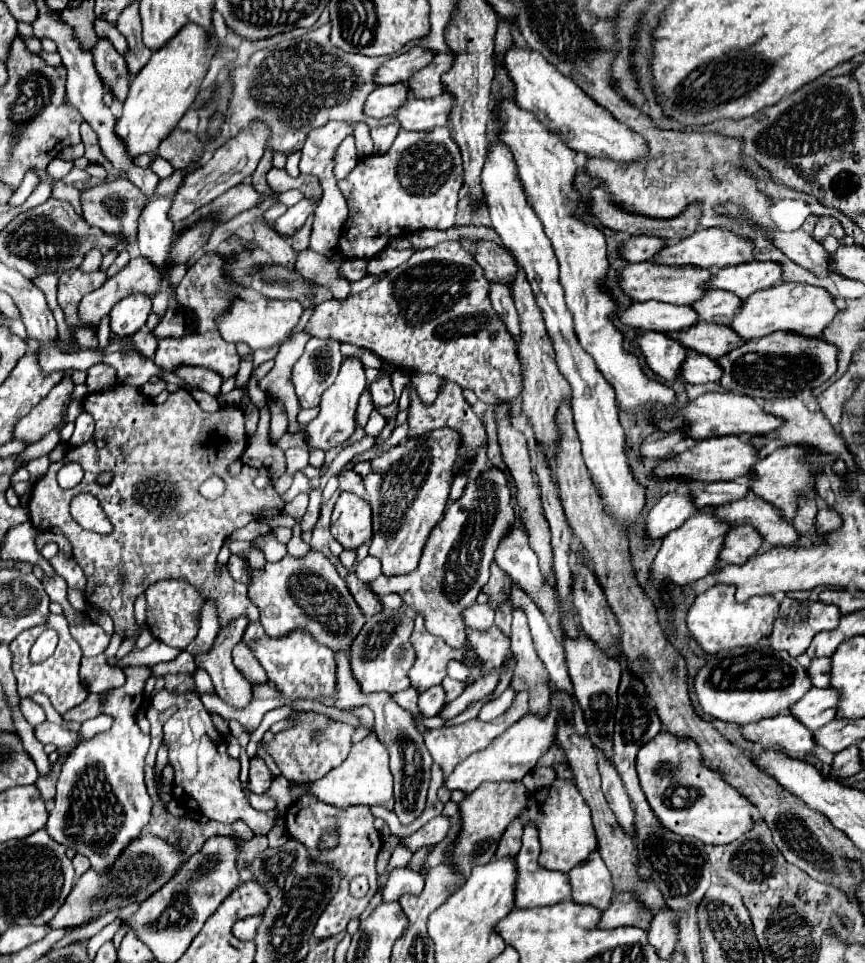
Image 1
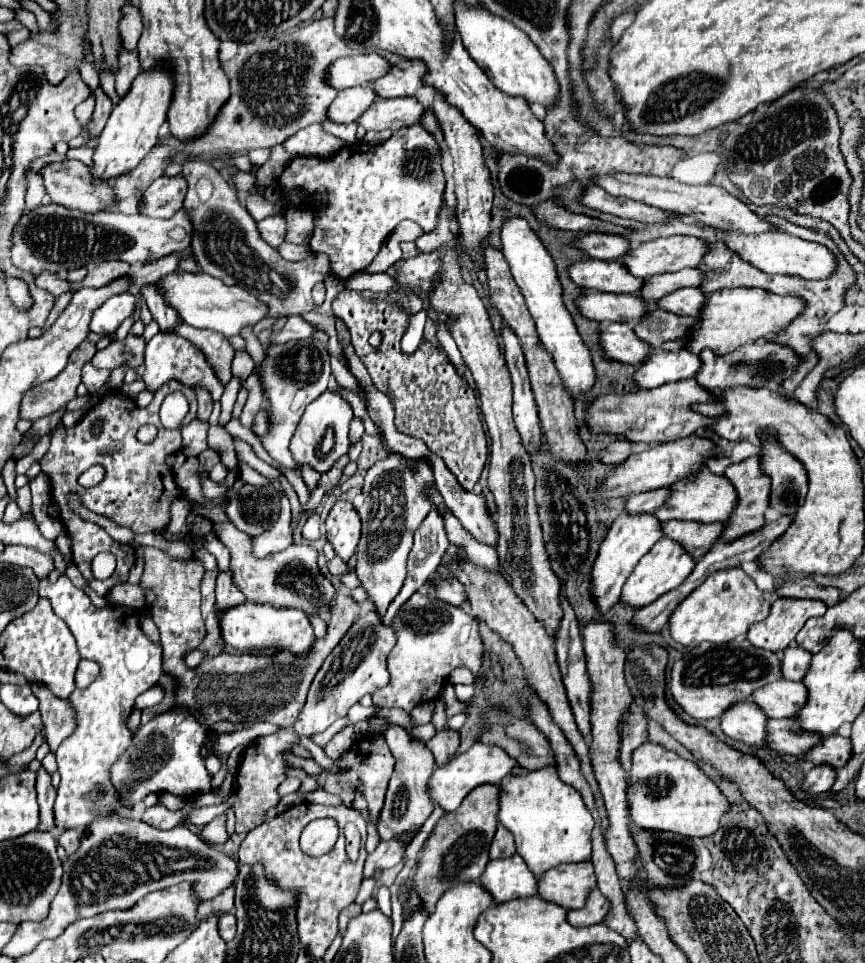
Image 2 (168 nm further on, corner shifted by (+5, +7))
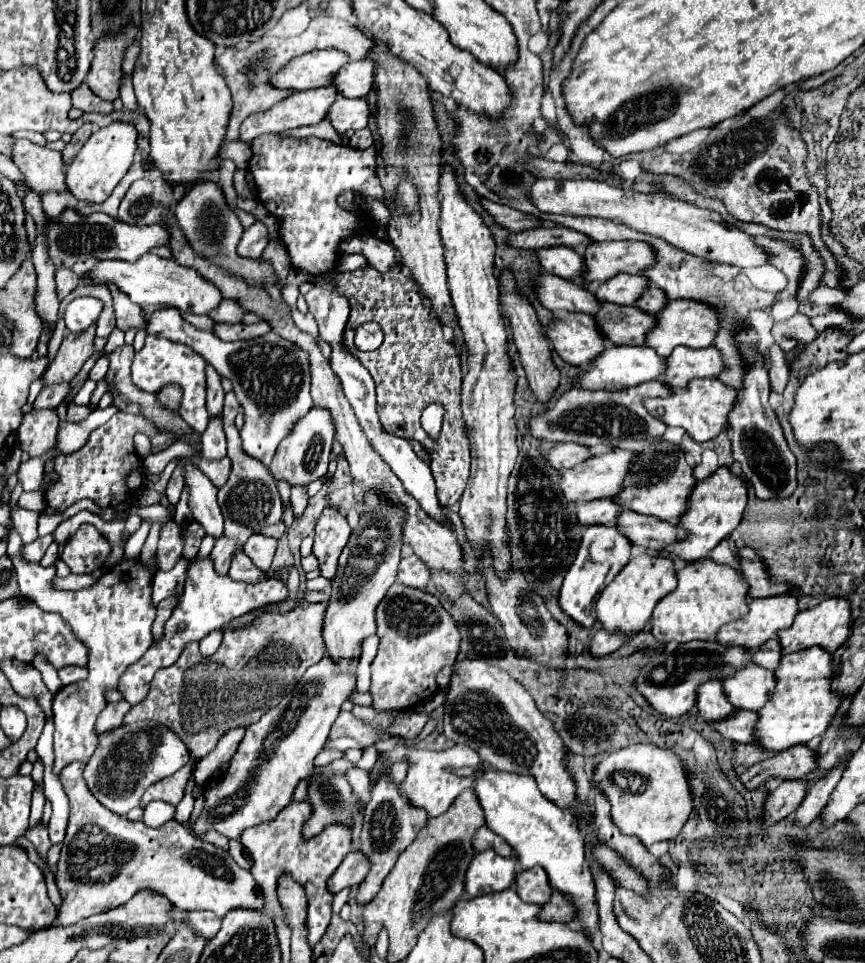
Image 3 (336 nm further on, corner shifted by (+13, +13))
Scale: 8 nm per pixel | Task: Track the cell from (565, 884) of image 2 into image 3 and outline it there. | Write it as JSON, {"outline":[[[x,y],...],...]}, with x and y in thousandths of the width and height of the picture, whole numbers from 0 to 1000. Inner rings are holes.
{"outline":[[[627,900],[601,904],[594,913],[594,923],[601,934],[620,940],[629,940],[629,936],[638,929],[638,921],[634,919],[634,911]]]}

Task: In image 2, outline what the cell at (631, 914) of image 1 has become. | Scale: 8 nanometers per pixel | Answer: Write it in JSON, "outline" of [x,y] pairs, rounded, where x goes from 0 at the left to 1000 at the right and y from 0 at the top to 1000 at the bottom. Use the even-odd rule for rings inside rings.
{"outline":[[[687,923],[682,929],[680,929],[680,938],[675,944],[668,944],[668,946],[659,946],[657,954],[661,961],[687,961],[687,958],[694,958],[698,956],[698,952],[705,948],[705,936],[694,927],[694,923]]]}

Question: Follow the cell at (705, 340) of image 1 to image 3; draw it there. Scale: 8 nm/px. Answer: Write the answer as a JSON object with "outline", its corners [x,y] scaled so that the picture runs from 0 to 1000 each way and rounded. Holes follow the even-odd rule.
{"outline":[[[698,315],[694,323],[687,327],[687,333],[698,352],[708,358],[742,358],[745,346],[754,342],[756,327],[742,325],[733,317],[708,317]]]}

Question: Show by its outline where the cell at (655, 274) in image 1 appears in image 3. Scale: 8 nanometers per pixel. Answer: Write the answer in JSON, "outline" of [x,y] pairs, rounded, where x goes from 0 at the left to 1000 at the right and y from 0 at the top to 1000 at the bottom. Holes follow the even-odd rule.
{"outline":[[[631,256],[620,261],[624,275],[643,288],[650,290],[666,290],[671,288],[671,279],[675,279],[675,269],[659,256]]]}

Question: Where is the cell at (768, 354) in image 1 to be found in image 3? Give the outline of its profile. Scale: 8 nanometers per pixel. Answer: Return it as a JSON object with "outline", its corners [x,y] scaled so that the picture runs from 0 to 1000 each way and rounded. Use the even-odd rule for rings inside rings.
{"outline":[[[782,360],[770,371],[770,385],[763,391],[763,396],[779,406],[779,404],[791,404],[791,400],[795,400],[798,394],[828,391],[832,383],[837,383],[837,379],[828,362],[816,360],[800,364],[800,362]]]}

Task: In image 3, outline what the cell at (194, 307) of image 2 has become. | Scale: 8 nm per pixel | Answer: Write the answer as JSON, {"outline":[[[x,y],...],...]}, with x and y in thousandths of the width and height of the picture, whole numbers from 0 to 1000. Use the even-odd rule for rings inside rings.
{"outline":[[[169,263],[160,267],[160,271],[148,273],[148,271],[111,271],[111,275],[99,283],[102,296],[132,296],[141,304],[150,308],[150,313],[160,317],[201,317],[208,323],[215,325],[240,325],[245,319],[250,319],[257,308],[254,302],[236,292],[224,279],[213,279],[210,275],[203,275],[201,269],[187,269],[176,263]]]}

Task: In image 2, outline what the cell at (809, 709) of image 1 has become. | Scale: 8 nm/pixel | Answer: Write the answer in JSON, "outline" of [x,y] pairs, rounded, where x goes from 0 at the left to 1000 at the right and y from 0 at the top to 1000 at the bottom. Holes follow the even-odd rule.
{"outline":[[[902,705],[897,709],[890,709],[888,713],[879,713],[879,718],[869,722],[869,728],[876,730],[886,738],[886,742],[895,747],[918,745],[934,730],[934,715],[929,713],[929,709]]]}

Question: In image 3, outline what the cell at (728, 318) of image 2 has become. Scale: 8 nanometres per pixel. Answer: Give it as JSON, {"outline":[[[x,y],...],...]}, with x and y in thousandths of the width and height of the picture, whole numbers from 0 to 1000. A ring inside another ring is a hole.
{"outline":[[[775,313],[761,327],[758,337],[747,346],[747,360],[754,360],[763,371],[772,371],[779,360],[791,358],[798,362],[814,362],[823,358],[823,350],[830,344],[830,329],[818,317],[805,317],[802,313]]]}

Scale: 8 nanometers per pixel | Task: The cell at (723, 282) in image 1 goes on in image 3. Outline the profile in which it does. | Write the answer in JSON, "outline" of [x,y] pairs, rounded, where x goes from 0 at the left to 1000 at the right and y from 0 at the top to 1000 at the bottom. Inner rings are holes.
{"outline":[[[712,286],[689,300],[689,310],[694,315],[712,315],[712,317],[733,317],[749,298],[745,296],[747,288],[740,286]]]}

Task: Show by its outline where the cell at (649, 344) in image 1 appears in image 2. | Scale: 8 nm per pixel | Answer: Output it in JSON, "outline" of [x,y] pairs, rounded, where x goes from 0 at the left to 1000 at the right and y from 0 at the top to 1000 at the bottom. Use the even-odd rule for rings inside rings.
{"outline":[[[698,335],[694,356],[703,373],[740,381],[751,369],[751,358],[745,356],[726,335]]]}

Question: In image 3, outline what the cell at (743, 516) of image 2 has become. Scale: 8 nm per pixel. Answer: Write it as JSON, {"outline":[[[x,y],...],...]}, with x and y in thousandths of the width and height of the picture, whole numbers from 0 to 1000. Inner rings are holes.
{"outline":[[[832,485],[825,493],[816,495],[814,499],[807,499],[805,506],[800,508],[795,526],[791,535],[784,539],[784,547],[793,551],[793,560],[779,562],[777,566],[768,568],[765,574],[772,574],[772,576],[779,574],[784,580],[793,585],[818,578],[818,574],[830,566],[830,562],[839,560],[853,547],[862,520],[865,520],[862,502],[849,491],[844,491],[844,487]]]}

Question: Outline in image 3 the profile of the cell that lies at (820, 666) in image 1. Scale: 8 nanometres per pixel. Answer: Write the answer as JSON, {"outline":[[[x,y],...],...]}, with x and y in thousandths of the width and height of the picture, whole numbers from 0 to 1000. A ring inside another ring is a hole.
{"outline":[[[890,664],[886,666],[883,670],[879,670],[876,674],[872,674],[872,680],[869,680],[869,688],[883,693],[883,695],[897,695],[897,691],[902,688],[902,670],[899,666]]]}

